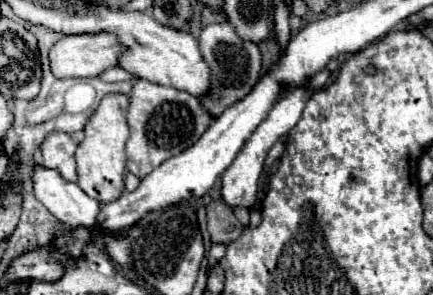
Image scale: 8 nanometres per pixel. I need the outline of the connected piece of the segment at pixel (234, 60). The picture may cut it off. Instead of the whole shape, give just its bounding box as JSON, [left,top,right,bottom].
[198,21,262,117]

